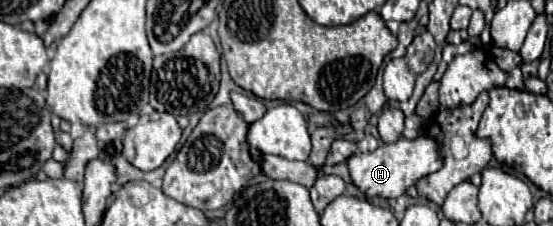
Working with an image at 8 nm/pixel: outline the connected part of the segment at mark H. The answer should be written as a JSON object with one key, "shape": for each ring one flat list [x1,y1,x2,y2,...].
{"shape":[[400,137,394,143,384,143,372,153,354,153,346,163,350,171,352,183,368,197,384,197,384,199,396,199,406,193,410,185,414,185,418,179,426,177,432,171,438,171,442,167,442,161,438,157,440,147,434,139,418,137,418,139,404,139]]}

